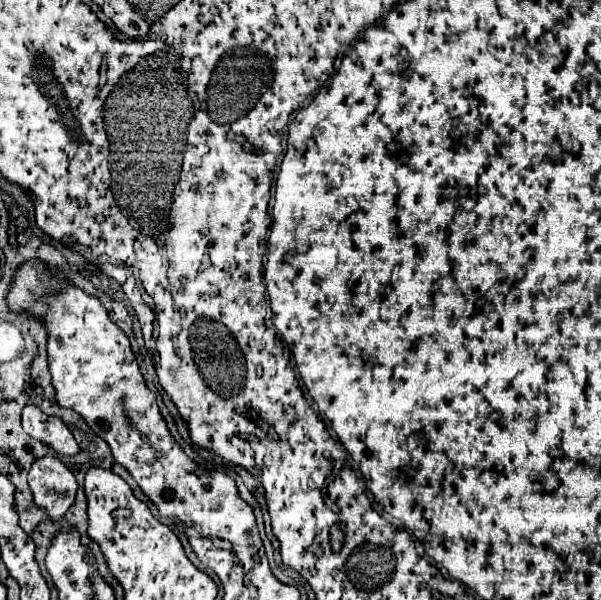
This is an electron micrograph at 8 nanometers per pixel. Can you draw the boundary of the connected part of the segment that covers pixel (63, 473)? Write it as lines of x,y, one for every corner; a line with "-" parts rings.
52,455
34,461
28,473
28,485
34,495
34,505
52,521
60,521
66,515
78,489
72,471

